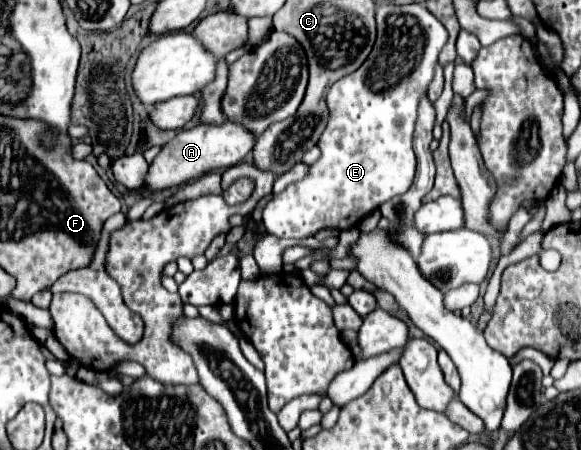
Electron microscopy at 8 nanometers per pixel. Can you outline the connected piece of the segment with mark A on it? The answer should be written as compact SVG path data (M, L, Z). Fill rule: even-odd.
M225 120L221 126L197 124L189 130L181 130L173 140L169 140L163 146L157 158L149 164L145 180L137 190L125 190L121 184L117 186L117 190L125 194L125 192L159 192L159 190L179 188L181 184L187 184L207 172L239 164L253 150L253 144L255 144L253 134L245 132L245 128L237 124L231 124L229 120Z

